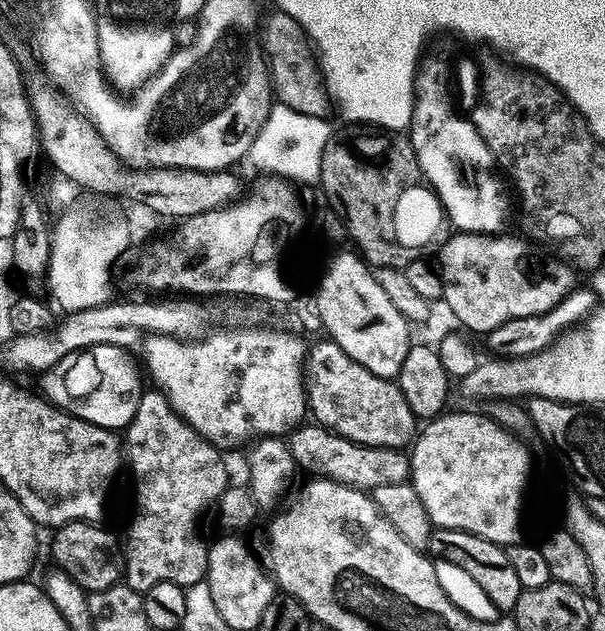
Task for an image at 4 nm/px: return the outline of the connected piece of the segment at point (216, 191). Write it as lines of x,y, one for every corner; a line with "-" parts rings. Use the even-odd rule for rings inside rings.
43,72
27,74
26,92
36,120
38,149
48,156
55,172
72,180
92,195
137,201
164,217
183,219
221,208
237,196
236,177
232,171
202,169
148,169
137,171
126,166
106,144
87,117
60,92
-
88,189
88,190
86,190
-
125,197
125,198
124,198
-
128,200
128,201
127,201

